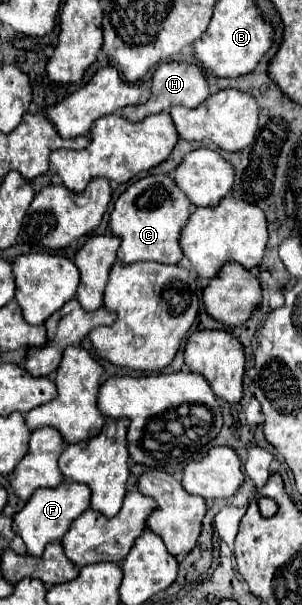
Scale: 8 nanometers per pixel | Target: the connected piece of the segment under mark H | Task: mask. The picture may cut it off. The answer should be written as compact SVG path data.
M170 61L170 63L162 63L152 77L152 97L136 107L124 107L122 109L122 117L128 121L142 121L148 115L160 113L170 109L172 105L184 105L184 107L198 107L206 97L210 95L210 85L208 79L202 71L202 67L186 63L186 61Z

